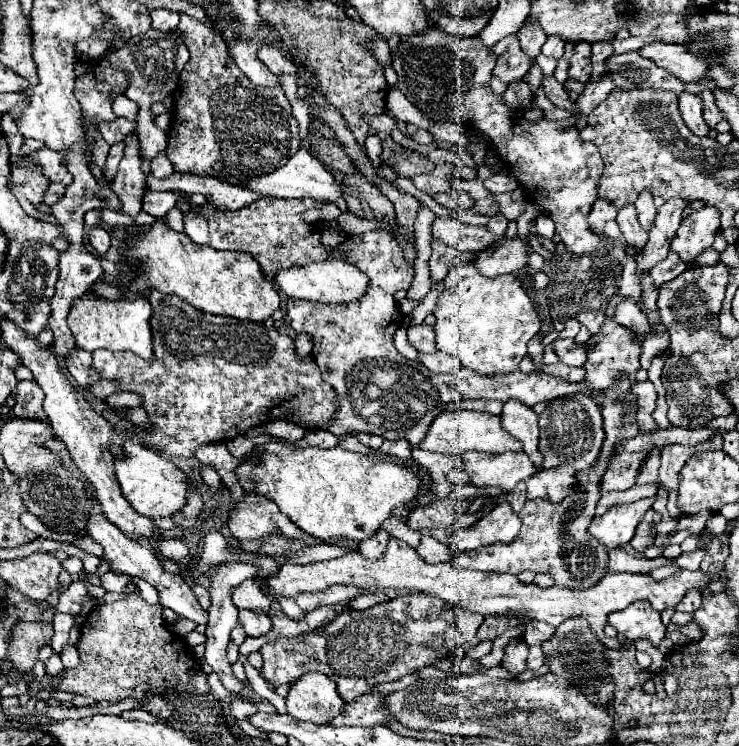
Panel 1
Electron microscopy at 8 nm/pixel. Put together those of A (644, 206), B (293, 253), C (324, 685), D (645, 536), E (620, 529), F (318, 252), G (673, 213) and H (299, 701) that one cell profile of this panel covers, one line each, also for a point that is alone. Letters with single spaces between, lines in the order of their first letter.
A
B F
C H
D
E
G

